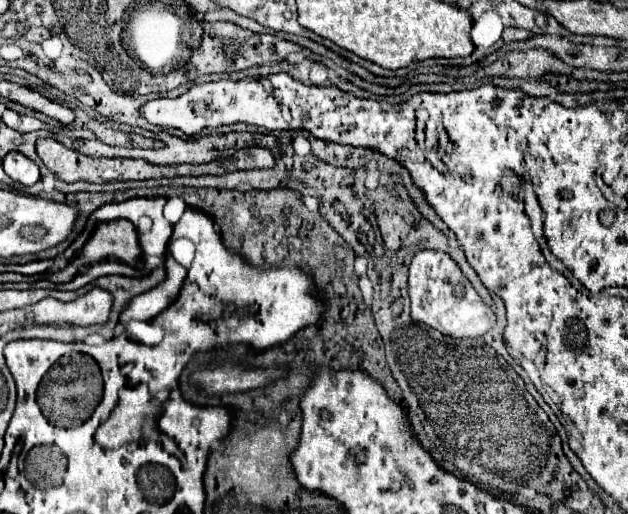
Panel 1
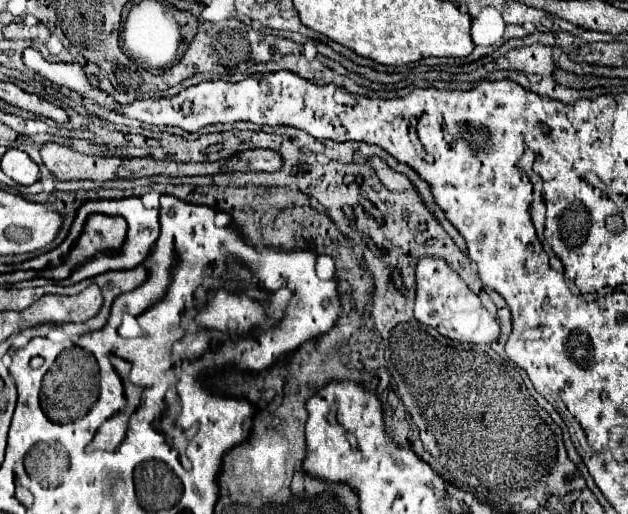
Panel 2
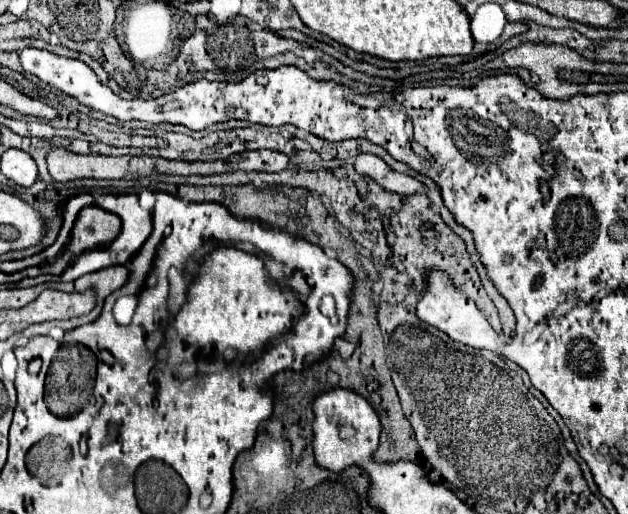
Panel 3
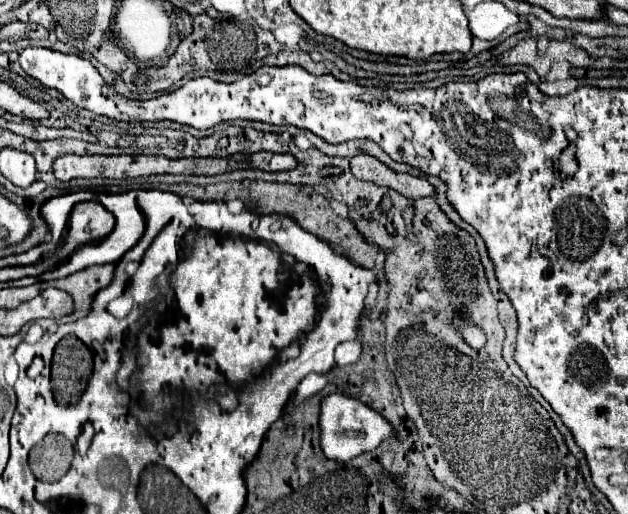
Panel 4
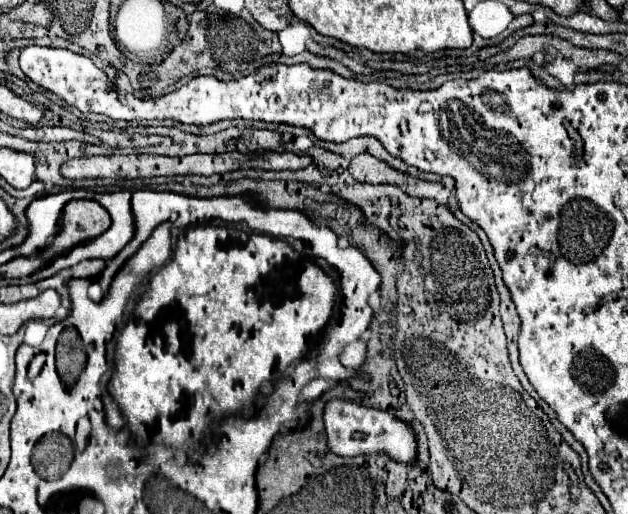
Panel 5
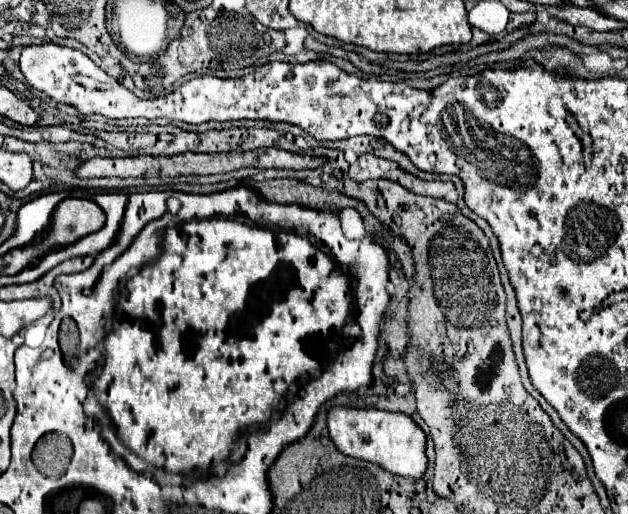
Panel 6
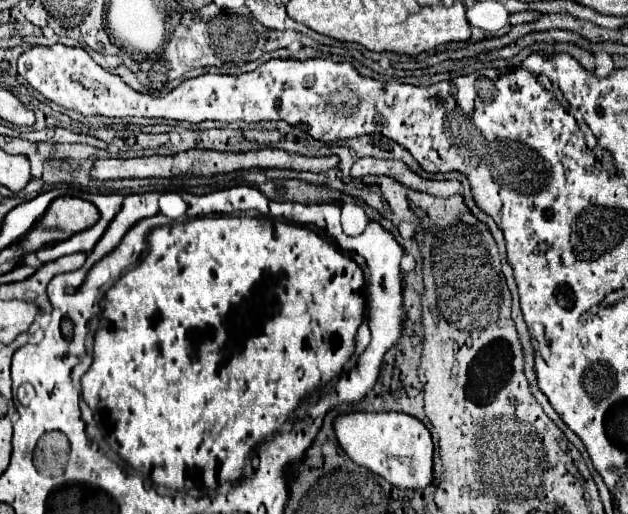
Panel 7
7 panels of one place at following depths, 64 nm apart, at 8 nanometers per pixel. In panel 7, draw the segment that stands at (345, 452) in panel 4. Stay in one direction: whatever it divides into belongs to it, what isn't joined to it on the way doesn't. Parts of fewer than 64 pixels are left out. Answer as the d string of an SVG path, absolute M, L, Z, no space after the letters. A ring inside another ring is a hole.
M350 412L334 418L334 434L342 450L360 466L384 476L398 488L426 488L432 470L432 436L426 426L400 412Z

